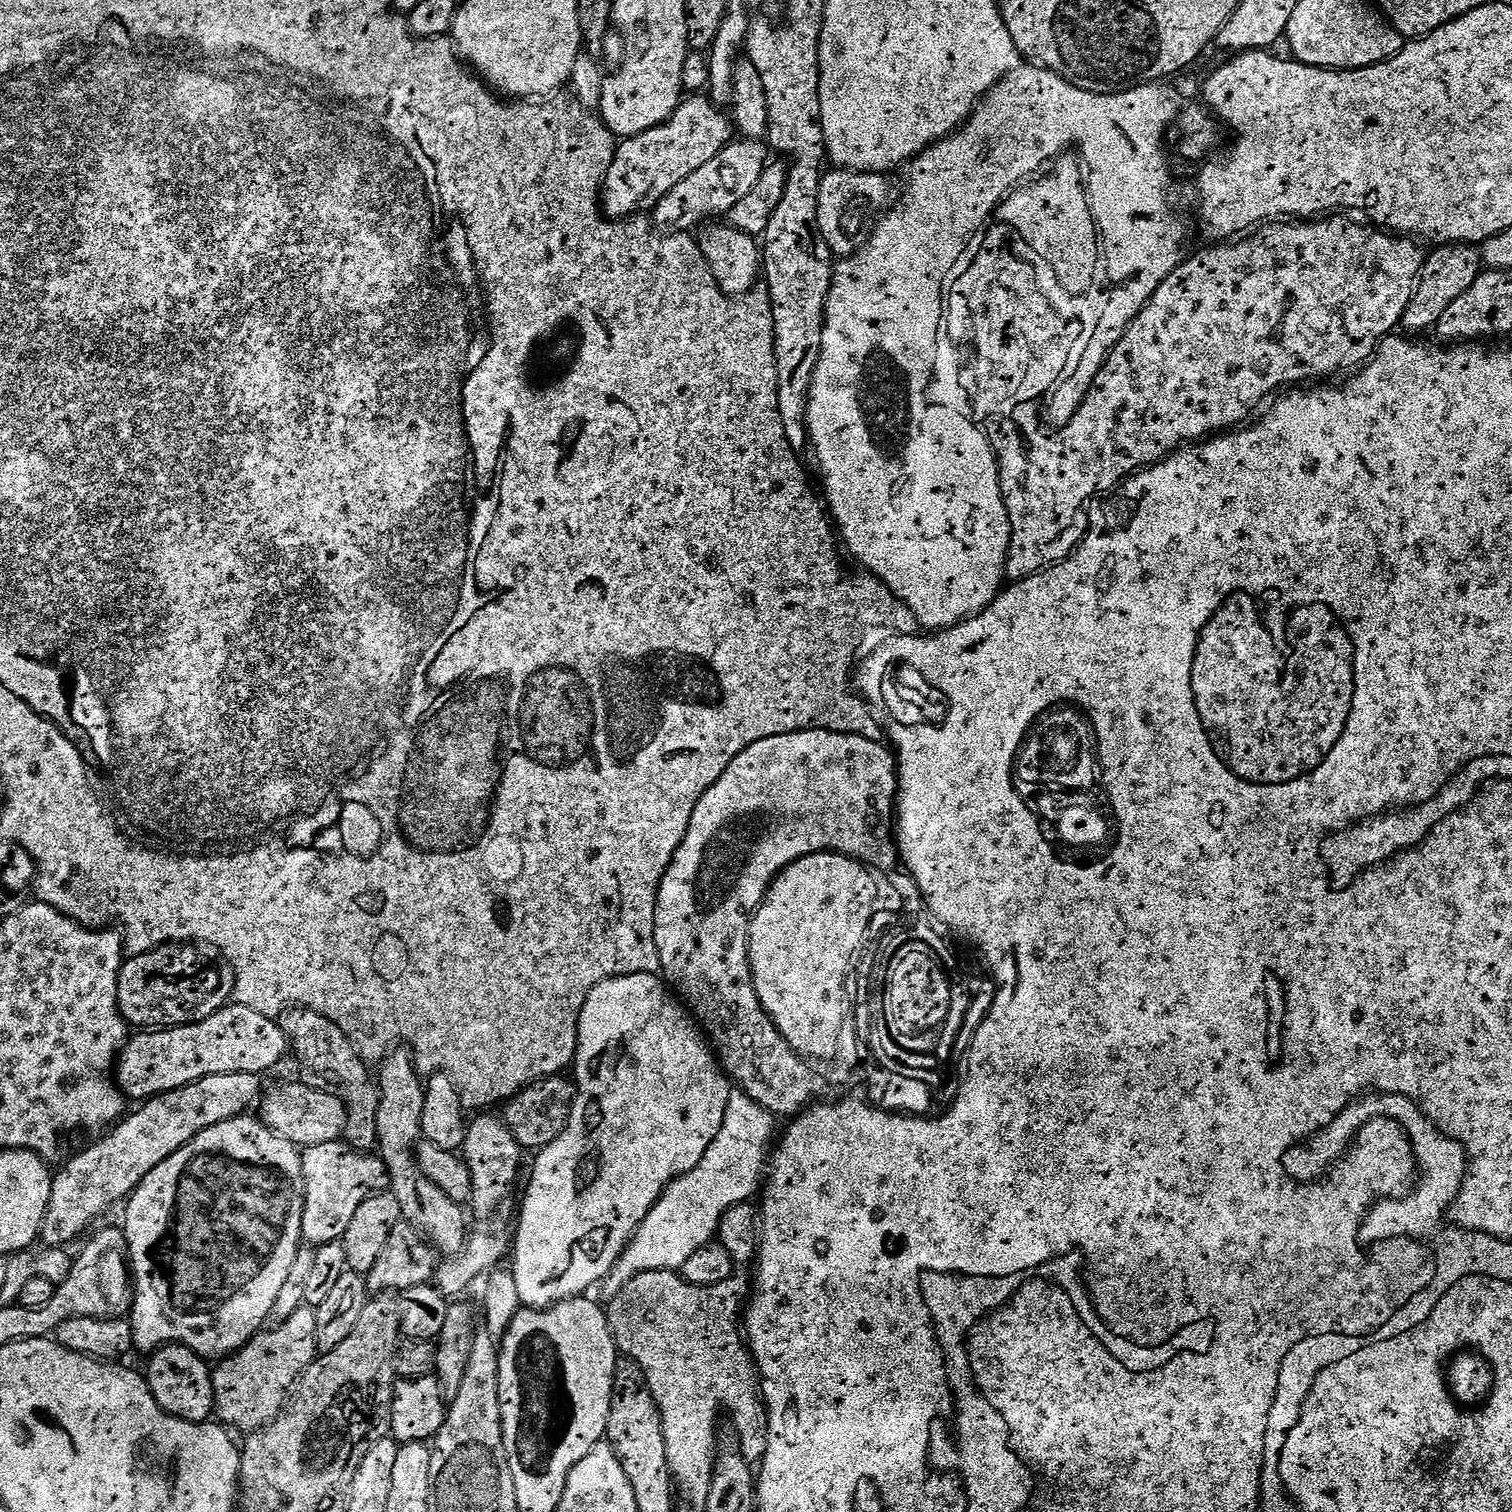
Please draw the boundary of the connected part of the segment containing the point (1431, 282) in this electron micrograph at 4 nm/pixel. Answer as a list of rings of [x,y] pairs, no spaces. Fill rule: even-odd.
[[[1445,244],[1436,246],[1427,253],[1420,277],[1416,279],[1416,289],[1412,295],[1408,309],[1404,311],[1403,327],[1412,334],[1424,334],[1427,330],[1435,329],[1439,324],[1442,314],[1479,278],[1485,271],[1486,265],[1481,249],[1475,244]]]

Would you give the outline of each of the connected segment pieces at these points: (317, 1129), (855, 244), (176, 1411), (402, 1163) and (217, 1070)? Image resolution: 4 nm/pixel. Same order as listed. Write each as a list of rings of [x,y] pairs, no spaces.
[[[299,1082],[276,1084],[261,1095],[259,1108],[258,1118],[269,1130],[301,1149],[318,1146],[322,1142],[334,1142],[344,1135],[346,1110],[337,1096],[322,1088],[311,1088]]]
[[[825,171],[818,190],[818,226],[833,257],[847,258],[855,254],[872,235],[878,218],[894,203],[892,184],[882,172]]]
[[[166,1344],[151,1353],[149,1360],[152,1361],[148,1364],[146,1379],[163,1412],[168,1412],[179,1420],[189,1420],[192,1424],[202,1424],[213,1419],[216,1411],[213,1369],[205,1357],[190,1351],[183,1344]]]
[[[393,1050],[379,1061],[378,1087],[378,1155],[388,1171],[390,1191],[398,1198],[401,1217],[420,1231],[437,1253],[444,1255],[445,1252],[448,1255],[445,1257],[455,1258],[464,1251],[464,1245],[470,1239],[470,1223],[464,1217],[465,1209],[456,1204],[446,1190],[438,1190],[438,1186],[422,1174],[416,1161],[416,1145],[422,1139],[422,1102],[426,1084],[421,1073],[416,1071],[411,1051]]]
[[[232,1002],[197,1024],[144,1030],[133,1040],[131,1037],[118,1053],[114,1083],[129,1101],[147,1102],[154,1096],[178,1090],[214,1074],[265,1074],[289,1052],[288,1035],[273,1017]]]

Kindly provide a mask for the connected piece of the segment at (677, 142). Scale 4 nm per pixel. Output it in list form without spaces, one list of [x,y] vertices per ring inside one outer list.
[[[692,94],[681,99],[678,110],[674,110],[674,114],[662,126],[654,126],[654,130],[646,130],[617,143],[614,162],[610,162],[610,170],[606,174],[602,189],[604,215],[613,220],[622,220],[645,210],[655,209],[660,199],[670,190],[674,190],[674,186],[678,186],[682,178],[690,178],[694,170],[702,170],[702,166],[706,166],[710,158],[714,158],[727,144],[733,143],[733,140],[734,124],[729,113],[715,100],[704,94]]]

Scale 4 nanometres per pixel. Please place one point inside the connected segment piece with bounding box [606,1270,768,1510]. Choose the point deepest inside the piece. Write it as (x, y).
(688, 1339)

